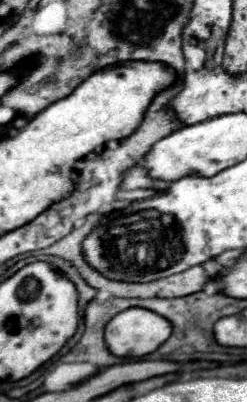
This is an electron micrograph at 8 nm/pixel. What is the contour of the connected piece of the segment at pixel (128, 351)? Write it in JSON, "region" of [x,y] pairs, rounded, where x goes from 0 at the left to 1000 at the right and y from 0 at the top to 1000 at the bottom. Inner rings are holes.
{"region":[[[526,764],[429,808],[429,858],[470,888],[575,893],[599,878],[623,878],[696,828],[696,808],[656,784],[632,784],[607,769]]]}

